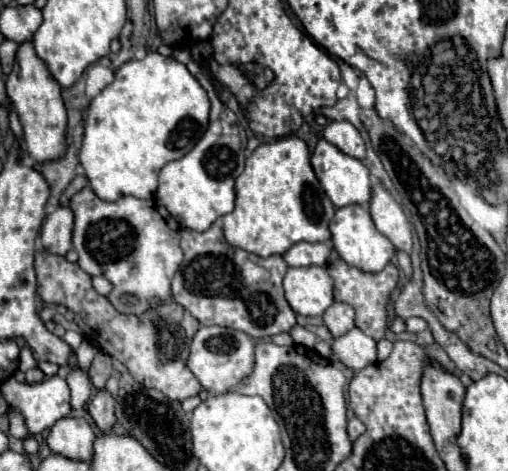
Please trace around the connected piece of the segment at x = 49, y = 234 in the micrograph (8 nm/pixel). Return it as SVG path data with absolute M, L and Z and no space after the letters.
M58 207L50 213L42 227L44 249L52 255L66 255L72 249L72 227L74 215L68 207Z

